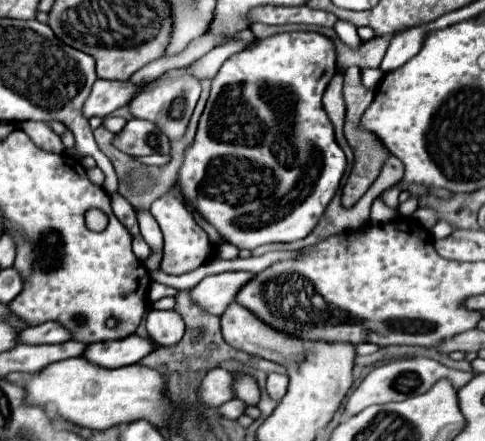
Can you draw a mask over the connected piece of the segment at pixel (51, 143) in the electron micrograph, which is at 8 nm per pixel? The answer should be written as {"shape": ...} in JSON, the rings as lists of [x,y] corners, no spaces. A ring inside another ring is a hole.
{"shape":[[[28,121],[28,123],[20,123],[20,129],[36,143],[36,147],[40,147],[44,151],[52,151],[52,153],[62,153],[64,151],[64,145],[62,145],[60,137],[46,123]]]}

